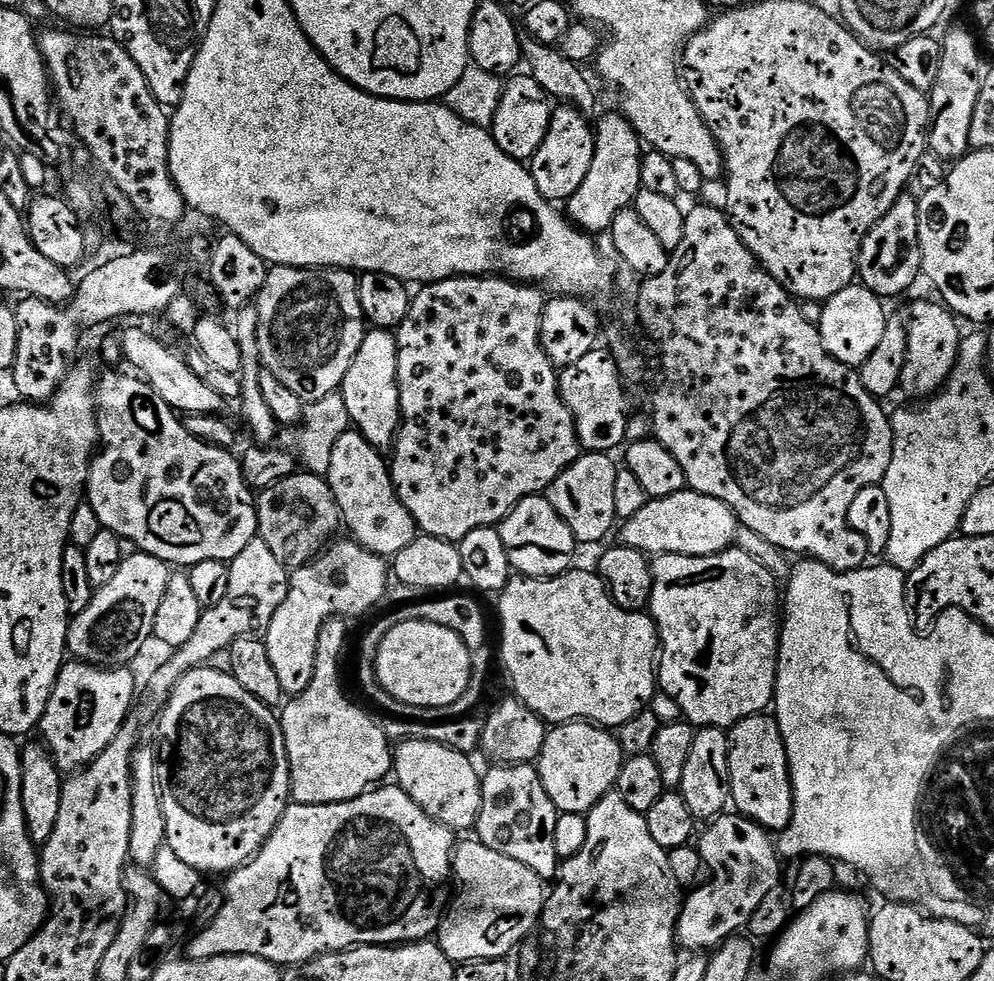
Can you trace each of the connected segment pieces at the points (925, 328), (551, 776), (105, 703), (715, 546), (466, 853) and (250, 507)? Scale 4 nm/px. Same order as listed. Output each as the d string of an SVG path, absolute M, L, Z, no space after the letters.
M933 300L914 301L912 320L907 321L908 349L899 387L916 402L935 396L948 383L960 353L962 331L956 325L957 317L943 303Z
M591 722L557 724L544 737L538 771L557 813L587 814L607 792L615 789L625 759L619 739L609 729Z
M79 662L65 663L60 669L54 690L48 699L48 705L44 716L40 720L38 729L43 743L49 752L52 753L56 765L61 773L75 774L88 767L93 760L96 760L114 742L118 730L123 726L125 720L129 719L132 708L132 699L136 696L136 676L133 669L128 666L119 668L101 668L94 664L81 664Z
M685 490L666 498L650 498L634 518L623 521L619 539L628 548L657 556L713 556L736 542L738 521L726 502Z
M461 839L454 849L454 876L460 879L460 893L455 893L438 929L441 950L454 962L465 960L502 960L525 943L532 927L540 924L544 912L546 884L534 870L490 850L479 839Z
M108 372L105 376L99 377L98 383L94 389L96 394L96 421L100 426L100 442L98 451L95 453L92 466L88 469L88 483L86 485L86 502L98 514L100 527L108 528L120 538L130 538L136 542L139 551L150 554L159 560L165 560L170 566L184 564L191 566L198 562L210 562L211 560L222 560L231 562L250 546L250 542L257 539L258 536L258 518L256 517L257 497L253 489L248 487L248 479L244 477L244 470L239 459L236 460L231 455L229 449L217 448L215 444L207 444L204 440L194 438L190 430L186 430L183 419L158 395L148 381L139 375L123 376L120 372Z

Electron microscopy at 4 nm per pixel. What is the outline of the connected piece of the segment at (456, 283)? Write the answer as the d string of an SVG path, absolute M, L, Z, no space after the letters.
M499 274L491 276L455 276L452 280L439 280L436 284L423 285L413 295L410 314L406 322L395 329L398 346L398 390L400 391L400 430L396 433L394 449L390 454L392 485L398 498L414 518L417 529L425 536L439 540L459 542L470 534L470 530L491 528L518 506L528 496L547 493L548 488L579 456L582 455L580 439L576 433L574 418L560 393L560 378L557 368L550 362L540 341L542 310L545 293L531 284L521 284Z

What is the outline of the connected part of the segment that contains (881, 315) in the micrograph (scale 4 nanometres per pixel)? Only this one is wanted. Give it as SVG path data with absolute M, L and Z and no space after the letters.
M853 282L850 287L838 290L829 300L823 301L818 319L818 327L822 334L822 342L826 350L843 364L859 366L865 364L874 354L878 342L882 342L882 334L886 334L889 313L884 313L885 301L859 282Z

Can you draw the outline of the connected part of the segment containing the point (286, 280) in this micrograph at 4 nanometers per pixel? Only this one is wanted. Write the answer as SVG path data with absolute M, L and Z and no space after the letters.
M273 267L268 273L258 299L258 347L261 362L294 394L304 401L321 400L337 391L350 370L350 362L362 346L366 321L358 302L358 276L351 270L313 270L311 268Z

